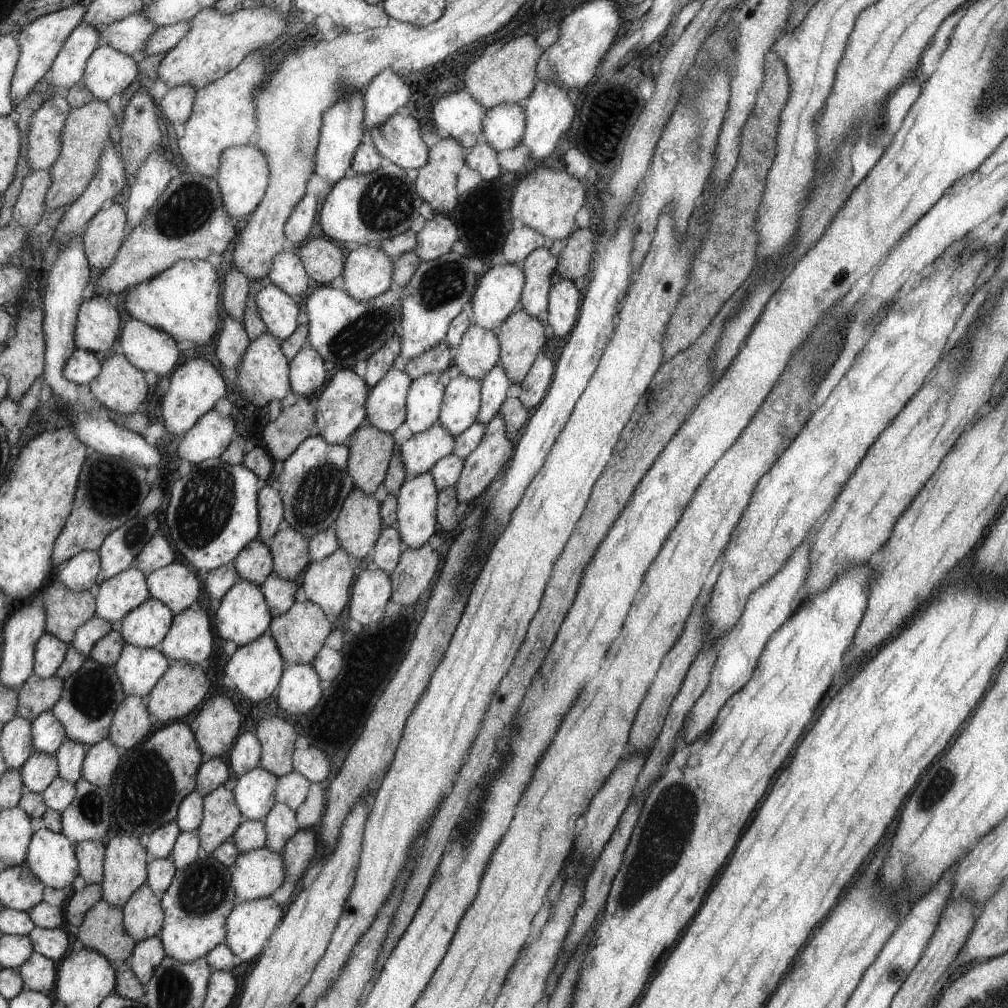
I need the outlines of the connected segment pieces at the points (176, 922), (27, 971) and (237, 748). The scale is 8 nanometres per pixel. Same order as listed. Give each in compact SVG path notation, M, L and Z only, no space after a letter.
M208 854L192 861L183 869L176 869L172 884L161 895L165 911L164 928L159 937L166 954L180 962L192 962L206 957L228 937L226 919L237 904L237 894L231 883L231 870Z
M36 951L19 968L25 988L49 995L57 984L57 963Z
M241 734L230 750L228 760L232 776L239 777L261 766L261 741L256 734Z

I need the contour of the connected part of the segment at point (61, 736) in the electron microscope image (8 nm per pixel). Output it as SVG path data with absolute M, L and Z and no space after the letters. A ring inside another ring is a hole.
M52 711L42 713L32 723L35 750L46 754L55 754L67 739L65 727L62 726Z

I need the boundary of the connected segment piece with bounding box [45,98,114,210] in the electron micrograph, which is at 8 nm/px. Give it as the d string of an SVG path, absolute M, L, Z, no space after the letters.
M96 98L70 111L68 120L65 122L61 156L49 170L53 177L53 184L49 188L45 210L51 208L54 210L60 206L68 207L89 188L90 182L97 176L97 170L100 169L102 153L114 146L113 142L110 142L110 118L112 118L112 112L106 101Z

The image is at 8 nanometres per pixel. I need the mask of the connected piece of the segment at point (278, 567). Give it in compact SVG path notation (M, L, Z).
M290 525L277 533L268 546L273 553L274 573L282 578L296 580L310 562L308 540L301 531L292 529Z

